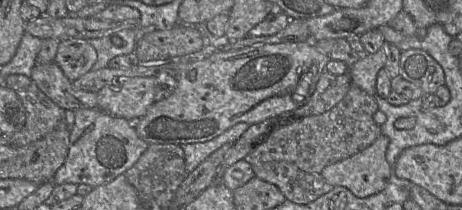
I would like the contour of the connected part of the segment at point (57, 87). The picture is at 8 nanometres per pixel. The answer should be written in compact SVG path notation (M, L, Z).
M55 61L36 63L30 77L48 98L65 111L98 108L97 93L74 88L72 81L65 76Z

